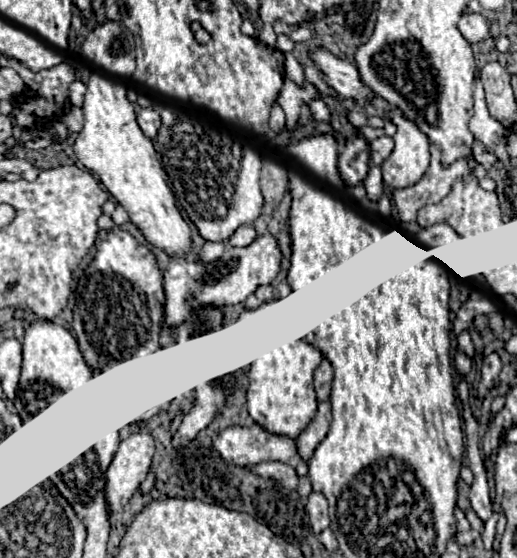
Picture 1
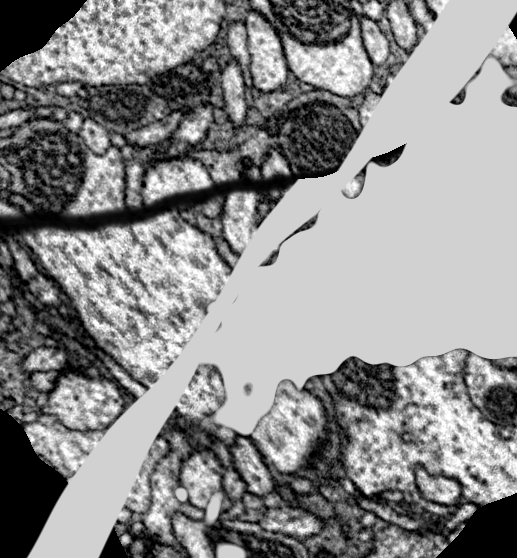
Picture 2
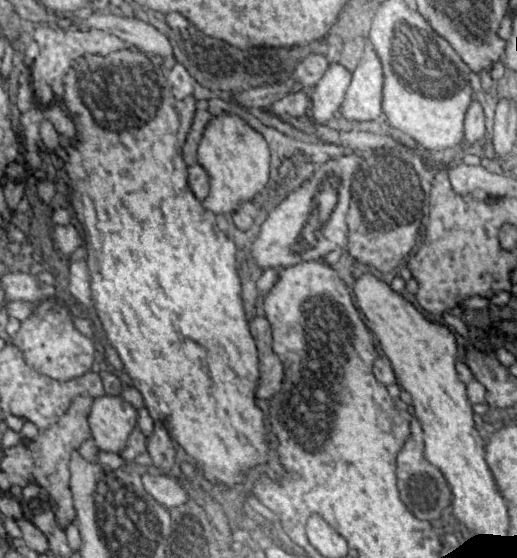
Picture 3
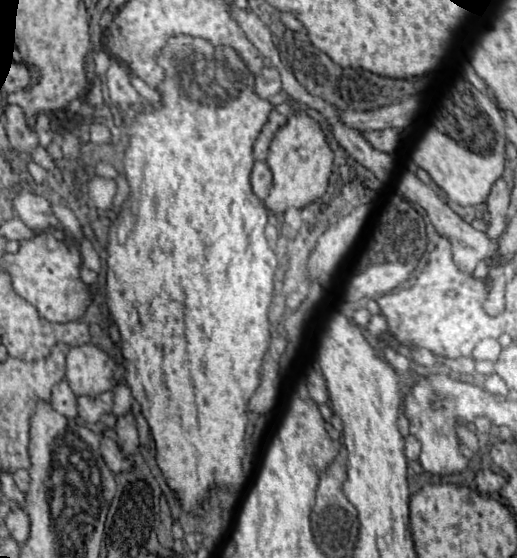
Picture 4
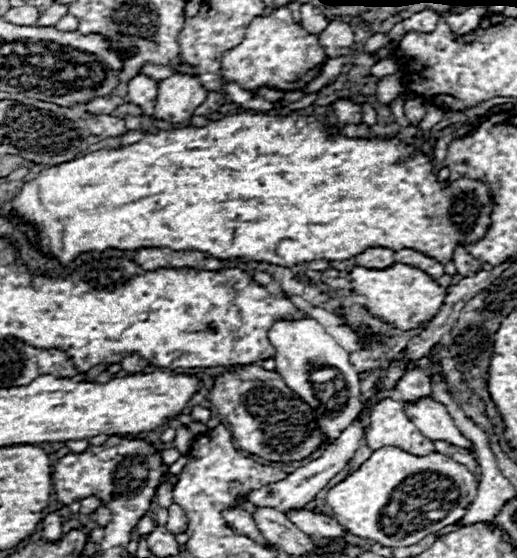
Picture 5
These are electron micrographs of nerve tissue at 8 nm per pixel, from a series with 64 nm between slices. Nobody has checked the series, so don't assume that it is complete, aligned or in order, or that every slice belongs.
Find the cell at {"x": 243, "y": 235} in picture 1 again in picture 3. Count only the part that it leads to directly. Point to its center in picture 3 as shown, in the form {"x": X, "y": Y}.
{"x": 265, "y": 280}

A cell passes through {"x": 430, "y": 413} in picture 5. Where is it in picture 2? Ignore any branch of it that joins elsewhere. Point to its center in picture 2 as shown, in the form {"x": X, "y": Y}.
{"x": 232, "y": 83}

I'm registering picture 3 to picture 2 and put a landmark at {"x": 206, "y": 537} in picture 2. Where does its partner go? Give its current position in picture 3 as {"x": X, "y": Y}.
{"x": 92, "y": 477}

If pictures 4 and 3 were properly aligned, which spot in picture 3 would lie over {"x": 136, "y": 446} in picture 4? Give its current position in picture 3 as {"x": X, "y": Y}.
{"x": 173, "y": 471}

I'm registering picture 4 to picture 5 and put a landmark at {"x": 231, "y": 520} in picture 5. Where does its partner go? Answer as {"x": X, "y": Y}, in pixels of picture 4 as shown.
{"x": 487, "y": 299}

